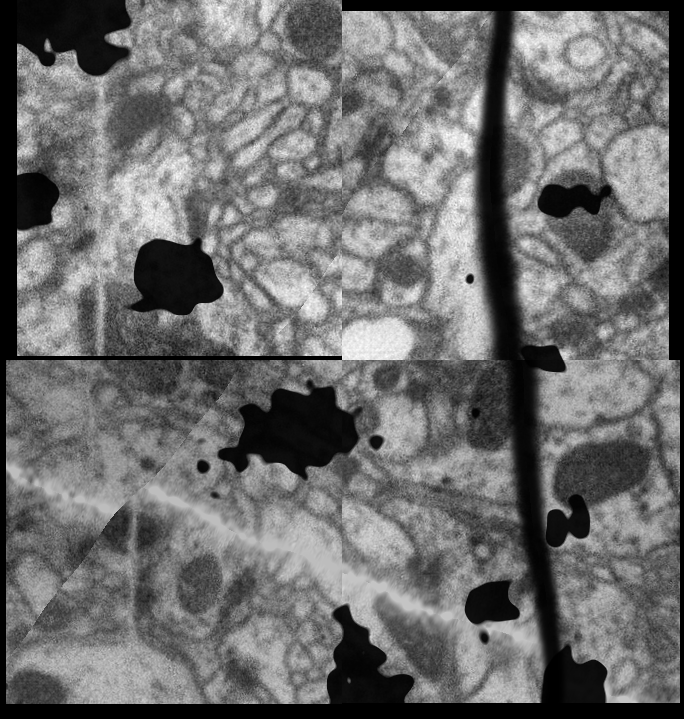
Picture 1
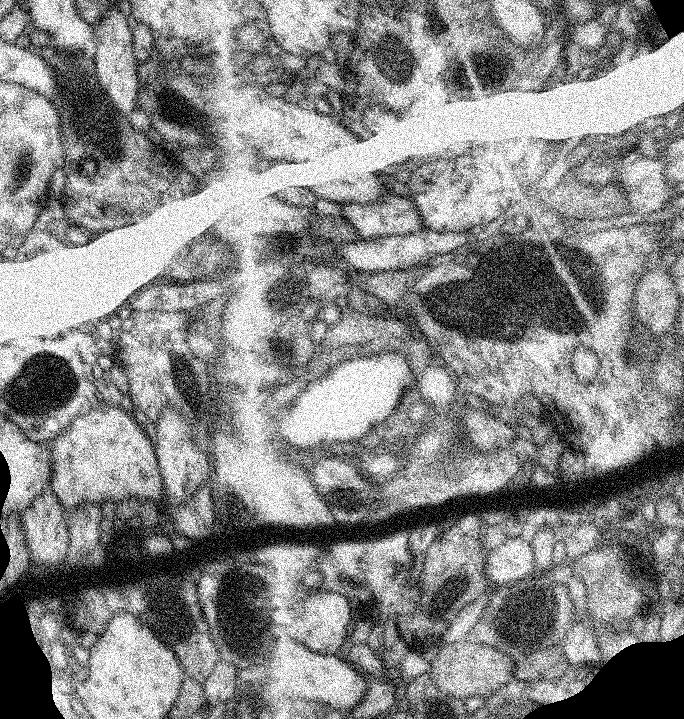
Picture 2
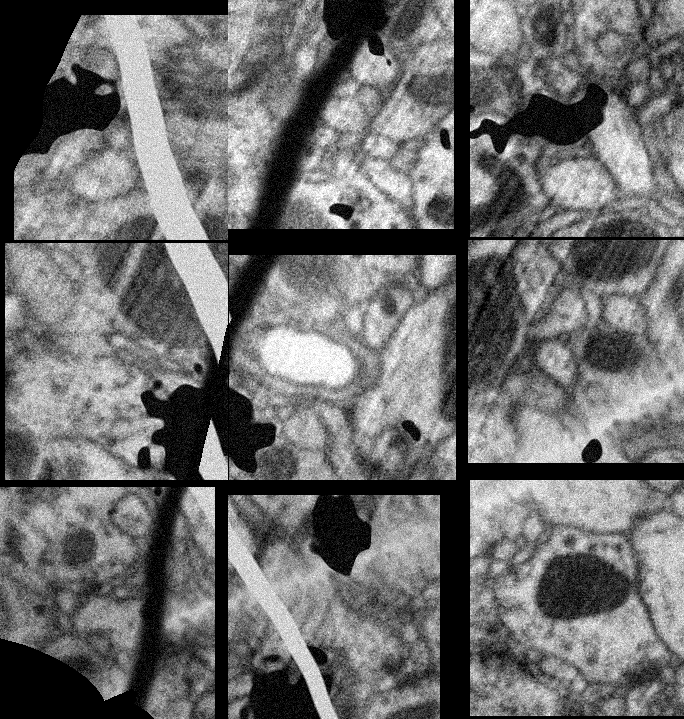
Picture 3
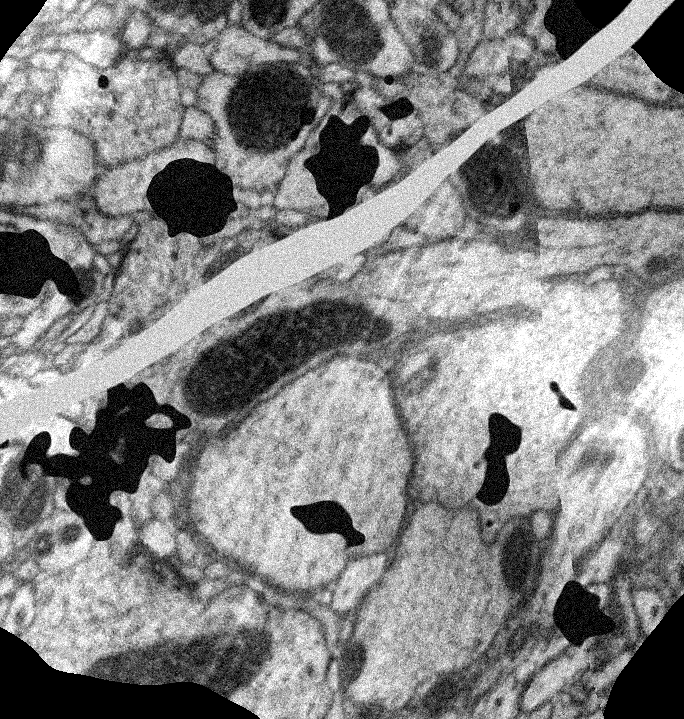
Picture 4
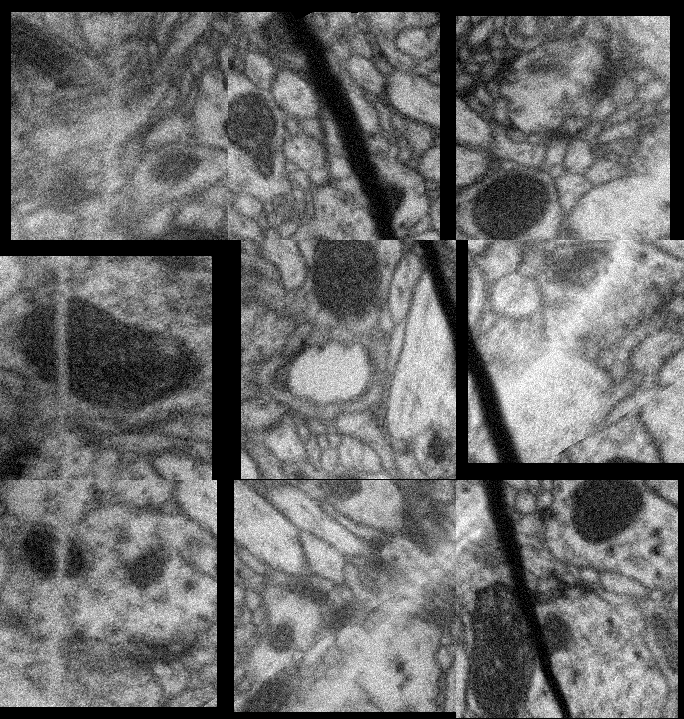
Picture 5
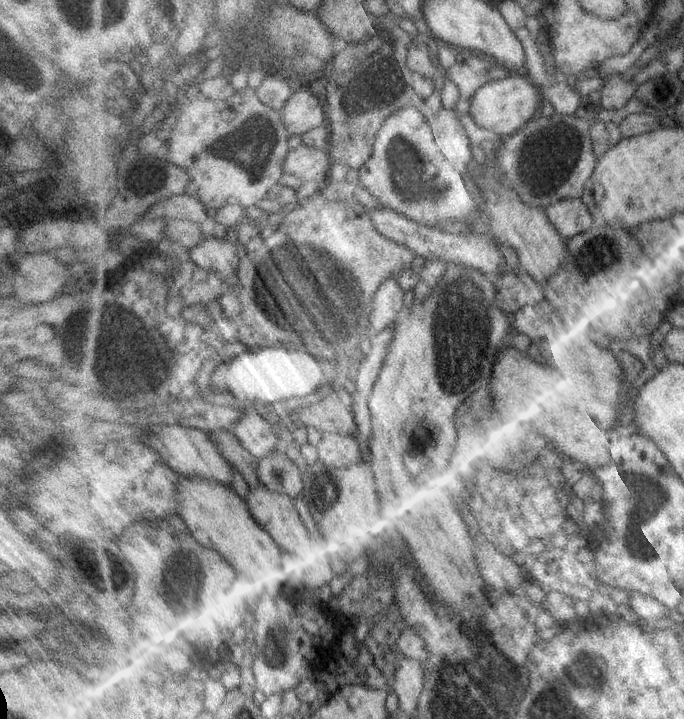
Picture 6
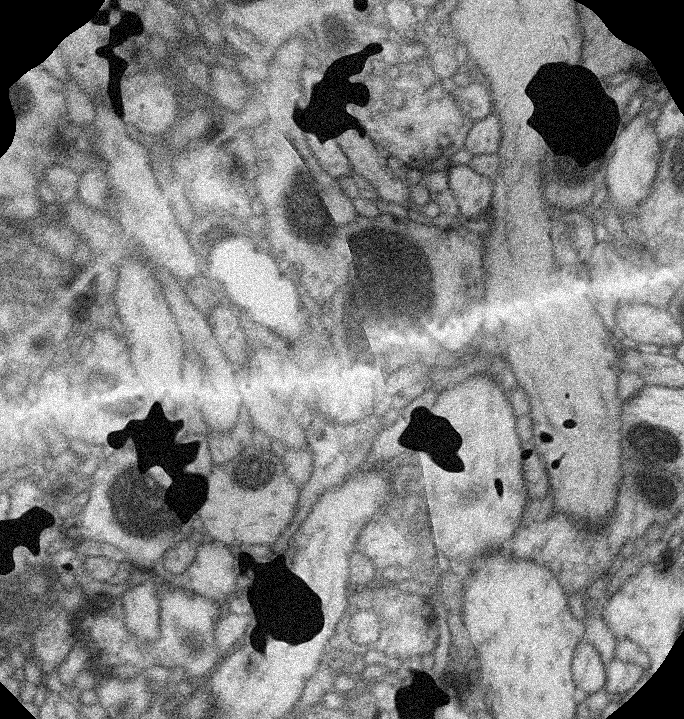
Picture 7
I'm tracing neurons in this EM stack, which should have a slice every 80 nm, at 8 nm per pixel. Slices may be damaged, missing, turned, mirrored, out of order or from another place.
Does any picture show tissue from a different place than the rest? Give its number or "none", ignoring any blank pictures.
4

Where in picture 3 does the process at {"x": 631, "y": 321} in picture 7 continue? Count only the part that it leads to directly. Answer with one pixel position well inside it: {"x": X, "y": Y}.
{"x": 581, "y": 184}

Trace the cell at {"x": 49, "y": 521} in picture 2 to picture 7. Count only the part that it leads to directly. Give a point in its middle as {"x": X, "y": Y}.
{"x": 590, "y": 676}

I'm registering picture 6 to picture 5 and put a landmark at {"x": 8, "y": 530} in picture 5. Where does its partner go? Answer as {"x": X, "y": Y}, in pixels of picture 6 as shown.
{"x": 46, "y": 544}

